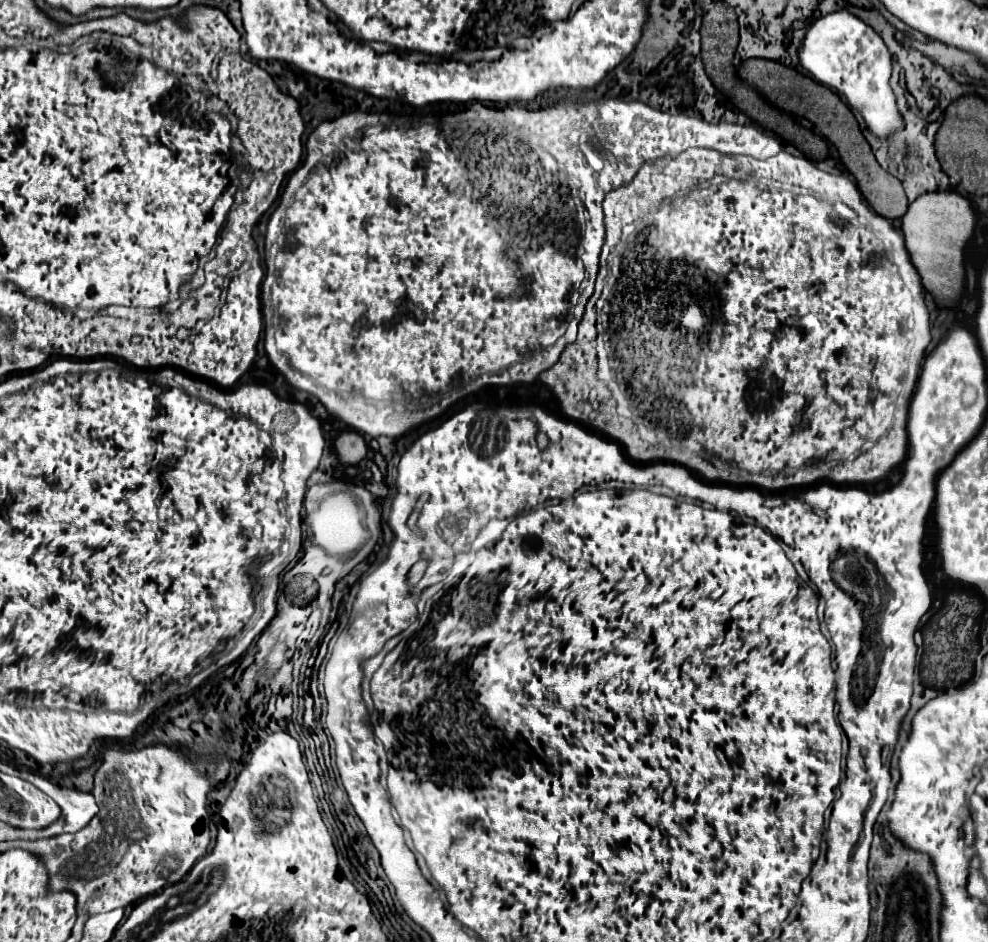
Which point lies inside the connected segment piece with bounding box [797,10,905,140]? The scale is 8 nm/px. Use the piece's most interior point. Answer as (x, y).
(841, 51)

